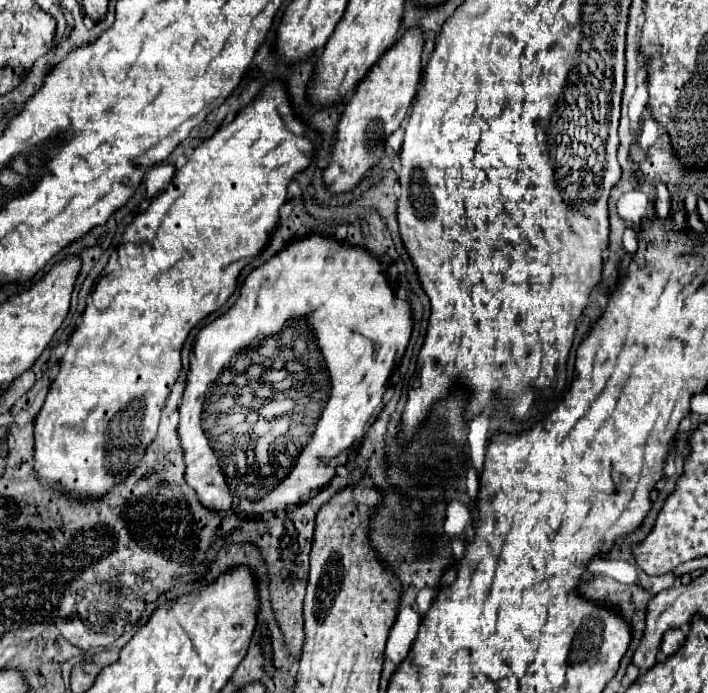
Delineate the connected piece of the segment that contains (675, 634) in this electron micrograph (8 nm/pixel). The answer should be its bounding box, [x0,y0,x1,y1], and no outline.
[660,628,686,656]

